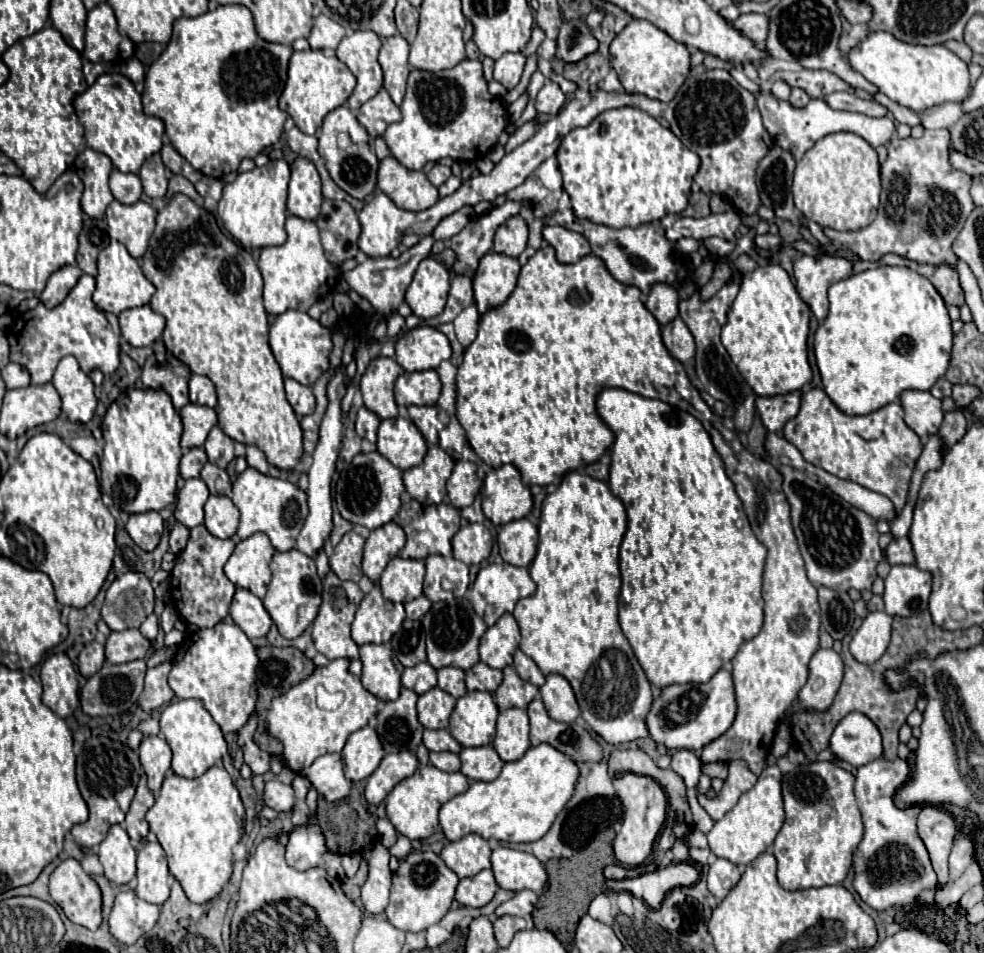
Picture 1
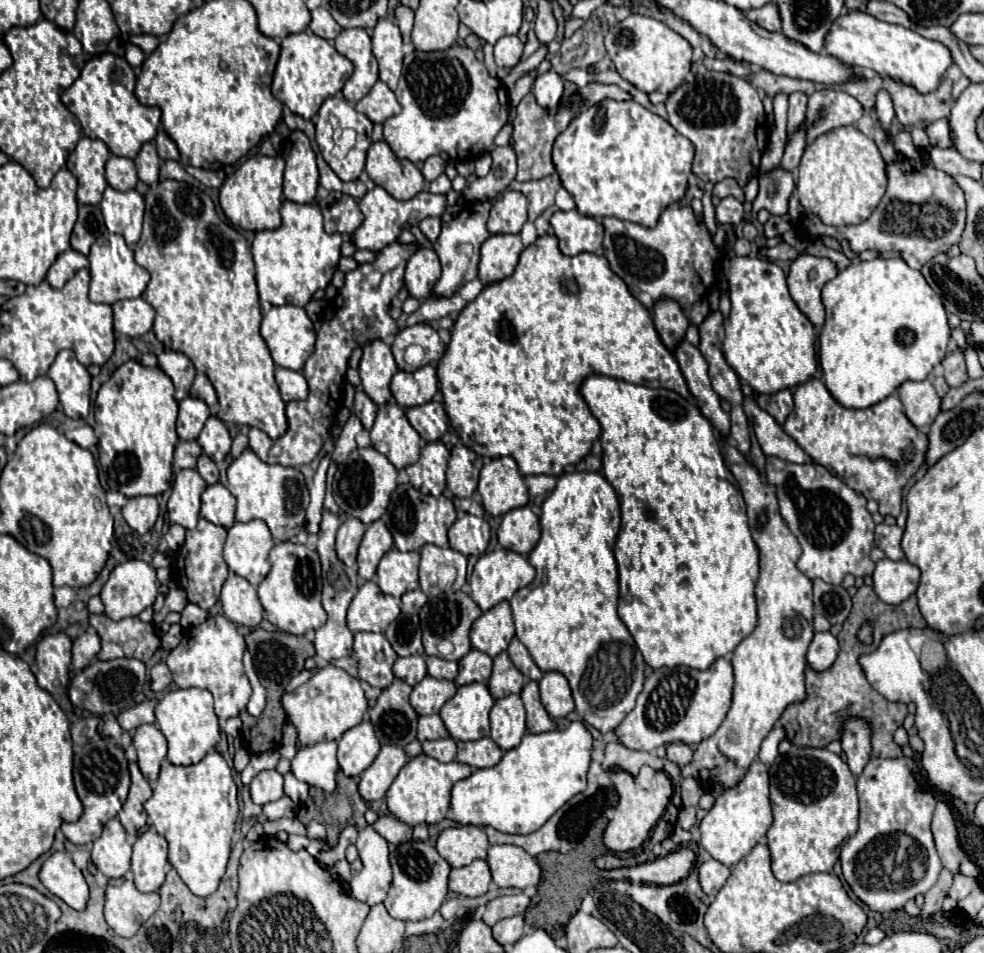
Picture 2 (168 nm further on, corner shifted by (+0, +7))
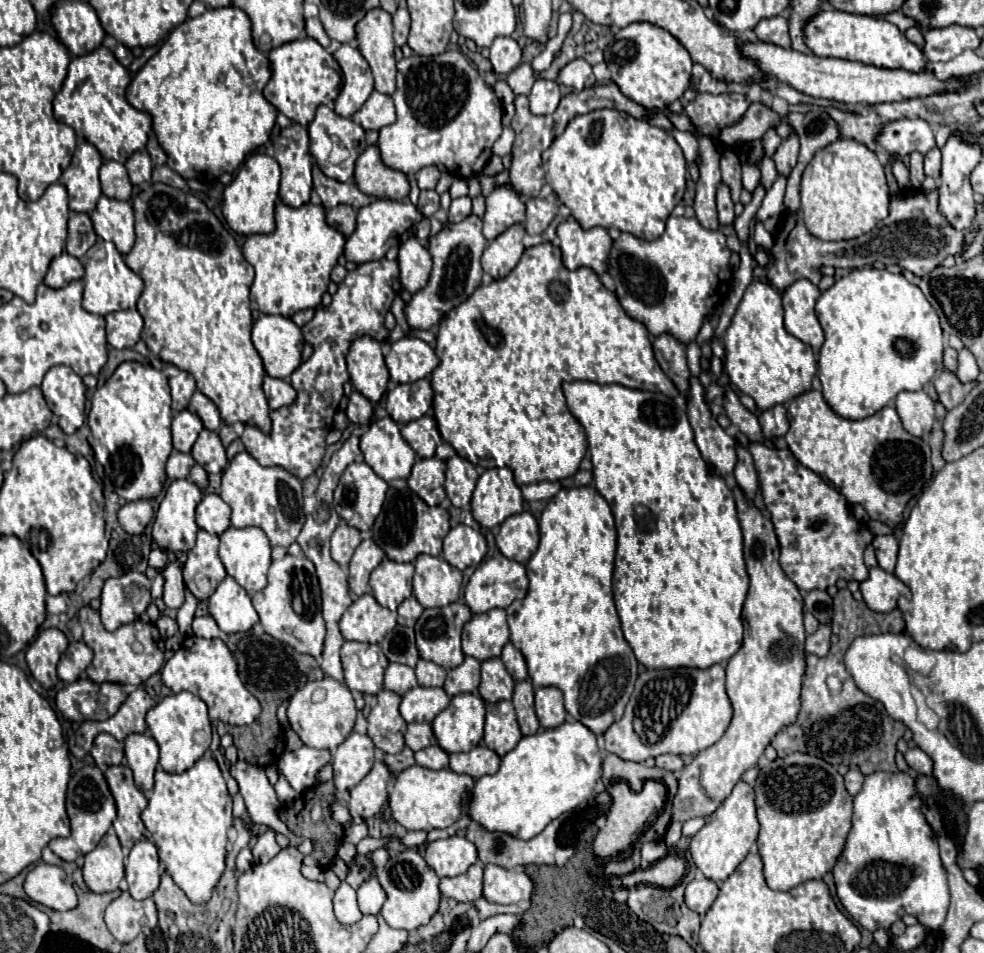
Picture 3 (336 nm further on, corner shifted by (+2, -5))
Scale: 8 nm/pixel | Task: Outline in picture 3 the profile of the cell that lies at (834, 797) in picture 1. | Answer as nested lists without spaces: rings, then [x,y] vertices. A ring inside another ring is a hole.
[[[790,754],[786,758],[776,758],[774,762],[764,762],[760,766],[760,774],[756,778],[756,784],[754,784],[754,792],[756,792],[756,814],[758,814],[758,822],[760,822],[760,832],[758,832],[758,852],[762,856],[762,862],[764,862],[764,878],[766,878],[766,884],[772,888],[772,890],[792,890],[794,886],[806,882],[806,880],[818,880],[822,878],[826,872],[832,870],[832,866],[836,864],[842,848],[844,848],[844,842],[846,842],[846,836],[850,832],[850,826],[852,826],[852,796],[848,794],[848,790],[844,788],[844,780],[842,776],[838,774],[838,770],[834,766],[830,766],[828,762],[820,760],[820,758],[814,758],[810,754]]]

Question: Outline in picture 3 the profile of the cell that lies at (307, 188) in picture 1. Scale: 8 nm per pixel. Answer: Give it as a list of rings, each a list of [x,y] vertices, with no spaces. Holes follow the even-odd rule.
[[[300,124],[280,130],[274,140],[274,158],[281,170],[279,197],[288,206],[302,206],[312,190],[312,156],[308,152],[308,132]]]

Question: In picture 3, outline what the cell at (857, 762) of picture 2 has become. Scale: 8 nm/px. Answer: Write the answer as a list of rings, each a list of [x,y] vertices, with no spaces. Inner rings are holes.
[[[850,770],[846,776],[844,776],[844,784],[846,784],[846,790],[856,796],[862,788],[862,782],[864,782],[864,776],[860,770]]]

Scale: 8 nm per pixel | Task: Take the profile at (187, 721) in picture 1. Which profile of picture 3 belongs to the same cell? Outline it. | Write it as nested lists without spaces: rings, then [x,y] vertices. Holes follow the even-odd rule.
[[[178,692],[178,694],[170,694],[162,698],[156,706],[148,710],[146,726],[152,738],[160,746],[160,766],[172,774],[180,774],[188,770],[198,758],[202,758],[212,738],[208,708],[200,698],[192,696],[190,692]]]

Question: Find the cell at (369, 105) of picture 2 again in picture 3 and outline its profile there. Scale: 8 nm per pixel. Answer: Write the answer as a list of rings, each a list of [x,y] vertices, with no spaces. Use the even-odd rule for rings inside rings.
[[[372,92],[370,98],[364,102],[364,106],[352,116],[356,124],[360,124],[364,130],[380,130],[382,126],[396,122],[396,110],[392,104],[392,98],[382,92]]]

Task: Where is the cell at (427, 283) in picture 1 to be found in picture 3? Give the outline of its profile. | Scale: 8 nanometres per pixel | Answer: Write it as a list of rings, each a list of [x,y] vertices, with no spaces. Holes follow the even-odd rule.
[[[408,238],[404,244],[400,244],[398,266],[402,286],[414,294],[428,282],[432,270],[432,256],[428,248],[418,242],[418,238]]]

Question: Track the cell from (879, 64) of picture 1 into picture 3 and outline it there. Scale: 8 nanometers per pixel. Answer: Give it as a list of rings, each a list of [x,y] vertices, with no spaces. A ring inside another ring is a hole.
[[[822,10],[808,24],[804,24],[804,42],[816,56],[832,56],[858,60],[862,64],[878,66],[878,68],[904,68],[910,72],[920,72],[926,68],[926,60],[922,50],[912,44],[898,26],[890,24],[884,18],[848,14],[840,10]]]

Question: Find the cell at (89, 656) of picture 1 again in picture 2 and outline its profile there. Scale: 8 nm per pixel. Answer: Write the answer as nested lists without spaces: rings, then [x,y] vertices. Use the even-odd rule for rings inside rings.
[[[88,628],[86,632],[82,632],[72,646],[72,666],[76,670],[86,668],[92,658],[96,658],[96,654],[100,652],[100,638],[94,632],[94,628]]]

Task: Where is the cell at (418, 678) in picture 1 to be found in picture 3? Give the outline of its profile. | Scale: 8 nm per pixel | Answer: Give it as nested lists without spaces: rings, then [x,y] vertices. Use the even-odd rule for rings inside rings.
[[[388,664],[386,674],[384,674],[384,688],[386,690],[392,690],[392,692],[402,696],[404,692],[408,692],[414,686],[418,686],[418,682],[416,682],[416,674],[410,666],[406,666],[406,664]]]

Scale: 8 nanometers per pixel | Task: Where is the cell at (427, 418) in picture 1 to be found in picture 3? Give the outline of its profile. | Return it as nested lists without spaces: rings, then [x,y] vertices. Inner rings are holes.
[[[422,416],[418,420],[412,420],[412,422],[404,424],[402,436],[420,458],[434,456],[436,446],[442,442],[436,420],[432,416]]]

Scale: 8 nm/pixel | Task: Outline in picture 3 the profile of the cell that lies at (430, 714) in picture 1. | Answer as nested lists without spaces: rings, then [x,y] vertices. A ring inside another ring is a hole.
[[[416,686],[402,696],[400,714],[406,722],[432,722],[450,704],[450,696],[442,688]]]

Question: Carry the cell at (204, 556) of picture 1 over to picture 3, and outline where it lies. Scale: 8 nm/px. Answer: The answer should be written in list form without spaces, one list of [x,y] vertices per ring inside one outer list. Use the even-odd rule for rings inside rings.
[[[198,530],[196,546],[188,552],[188,560],[184,564],[186,586],[198,600],[204,600],[216,590],[224,576],[226,570],[218,558],[218,536]]]

